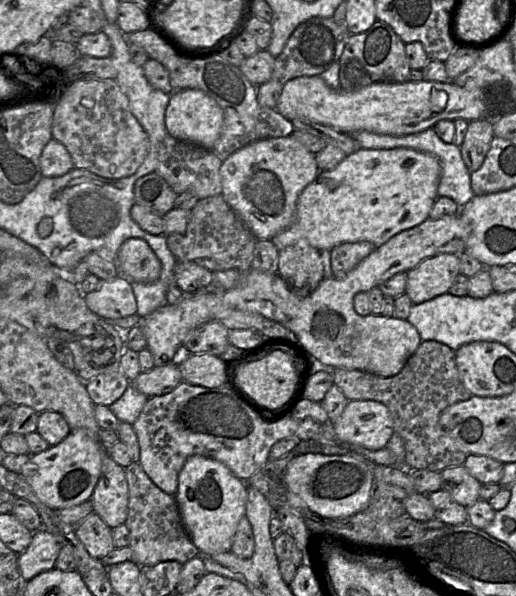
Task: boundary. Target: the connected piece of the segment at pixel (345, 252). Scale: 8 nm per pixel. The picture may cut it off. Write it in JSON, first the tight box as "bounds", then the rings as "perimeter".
{"bounds":[330,241,377,278],"perimeter":[[[368,241],[343,243],[330,250],[332,274],[343,278],[377,248]]]}

